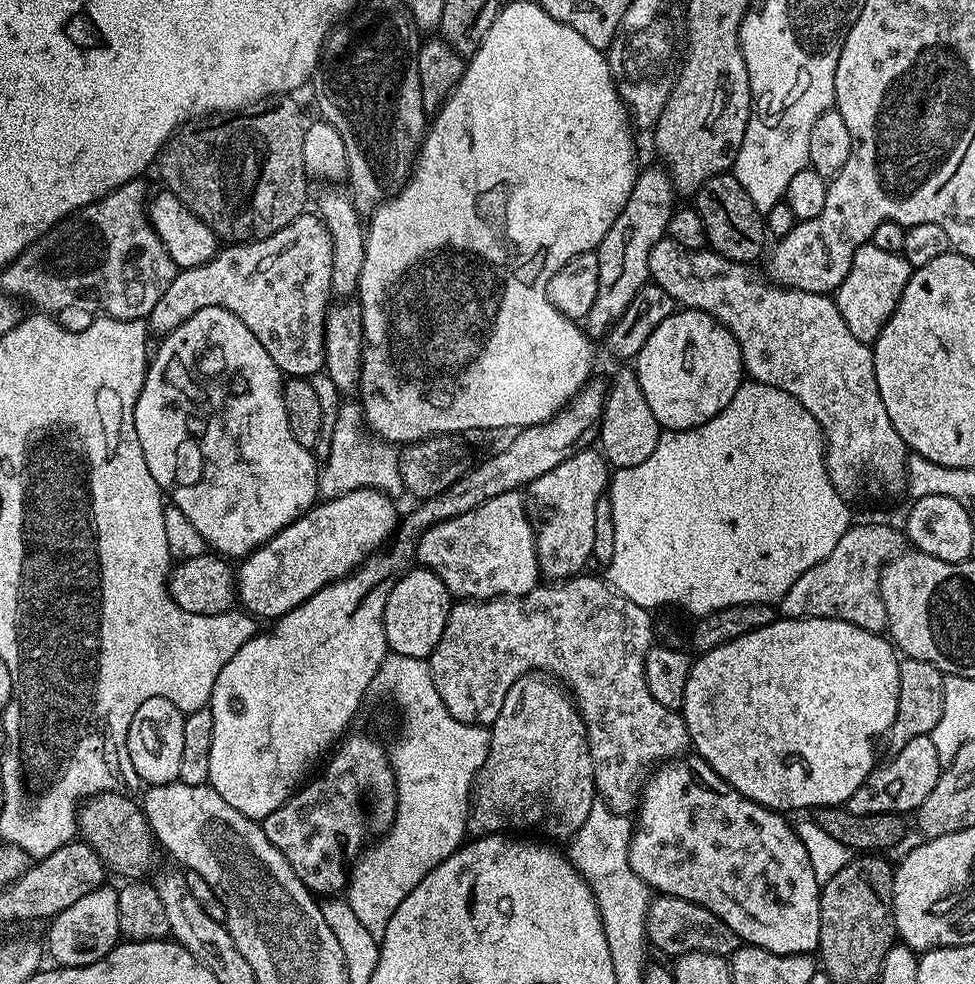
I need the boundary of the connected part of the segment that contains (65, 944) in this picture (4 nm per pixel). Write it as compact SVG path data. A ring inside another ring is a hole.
M105 886L103 888L99 888L98 890L94 890L90 894L86 894L86 898L78 898L78 902L74 902L74 906L66 906L66 910L62 910L57 916L52 917L50 923L47 925L48 928L48 944L46 940L46 952L53 956L55 963L57 965L66 967L66 968L81 968L82 966L86 966L87 964L93 964L94 962L98 962L102 958L106 958L106 954L110 954L110 950L115 948L118 941L121 939L120 935L120 927L118 926L118 891L115 887L111 888L111 886Z

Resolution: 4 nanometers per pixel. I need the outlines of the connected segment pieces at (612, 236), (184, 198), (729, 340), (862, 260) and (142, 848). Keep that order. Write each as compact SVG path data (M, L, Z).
M652 166L645 172L643 169L637 175L622 214L614 218L614 226L610 226L606 238L602 238L600 247L595 251L599 260L598 292L586 320L596 328L611 329L619 316L626 314L626 306L634 302L634 294L649 283L648 251L667 237L668 223L673 214L668 209L668 188L671 184L666 184L664 175L662 166Z
M280 98L273 108L268 108L265 112L256 112L253 116L244 116L248 114L236 114L231 118L216 118L211 124L208 118L192 118L188 123L181 124L168 141L164 143L163 150L160 151L158 157L158 169L160 168L160 176L164 179L163 187L167 191L172 192L183 202L185 206L192 211L197 218L210 226L210 230L221 241L233 244L251 244L254 240L265 240L270 238L270 234L278 234L278 230L282 230L286 226L290 226L290 222L294 222L294 218L305 215L307 206L310 204L310 196L308 200L308 179L310 173L304 166L304 129L306 127L306 119L304 120L304 112L300 109L300 104L296 98Z
M681 307L634 357L634 369L661 429L681 432L714 418L734 398L746 376L744 355L734 334L709 312Z
M870 242L856 251L846 278L834 293L834 299L842 314L842 322L850 326L850 334L854 334L858 342L875 345L878 334L882 334L886 322L894 314L913 271L912 265L905 262L901 253L878 250L878 246Z
M124 794L108 796L99 799L96 805L88 812L88 817L83 817L82 832L85 832L87 843L91 844L96 853L103 858L105 865L109 869L112 868L120 876L125 876L123 879L128 882L140 882L145 879L144 876L152 868L152 855L158 852L157 845L154 843L152 828L148 825L148 820L144 816L144 809L139 803L136 804L132 800L127 800L129 797Z

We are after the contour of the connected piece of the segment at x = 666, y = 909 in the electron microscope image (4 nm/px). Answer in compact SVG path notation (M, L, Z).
M661 895L653 903L648 920L648 936L653 949L665 952L671 958L686 956L691 952L704 952L710 956L731 958L742 947L742 941L726 922L722 922L710 910L676 896Z

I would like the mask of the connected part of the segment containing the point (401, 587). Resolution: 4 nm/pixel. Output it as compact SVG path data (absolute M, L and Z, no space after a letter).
M412 566L404 575L393 584L390 590L390 598L386 598L386 614L384 615L384 629L386 630L386 642L389 649L397 656L409 656L410 658L425 659L432 655L442 638L442 630L446 630L448 612L452 609L454 597L448 591L448 587L429 568Z

